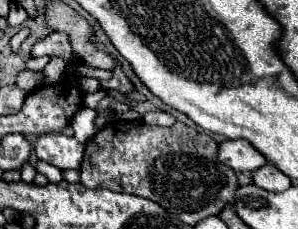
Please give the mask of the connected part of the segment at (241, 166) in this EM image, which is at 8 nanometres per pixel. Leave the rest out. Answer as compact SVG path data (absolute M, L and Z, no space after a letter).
M225 139L219 145L219 161L231 167L233 171L241 173L251 173L267 163L267 159L249 143L249 141L235 141L235 139Z

